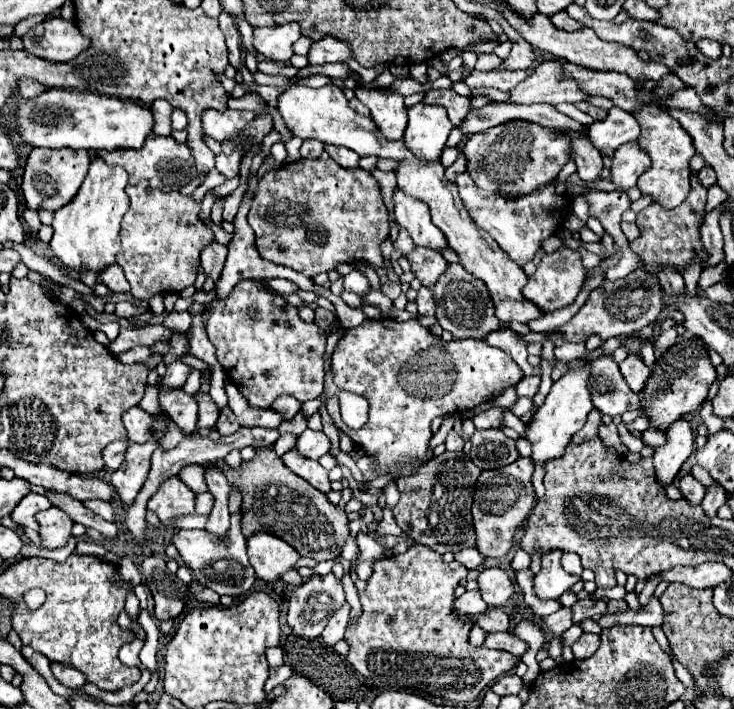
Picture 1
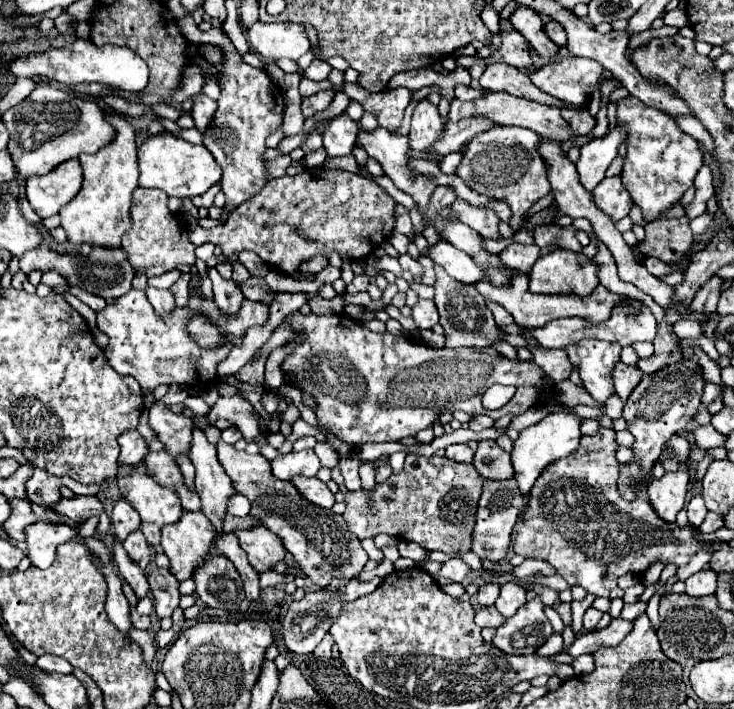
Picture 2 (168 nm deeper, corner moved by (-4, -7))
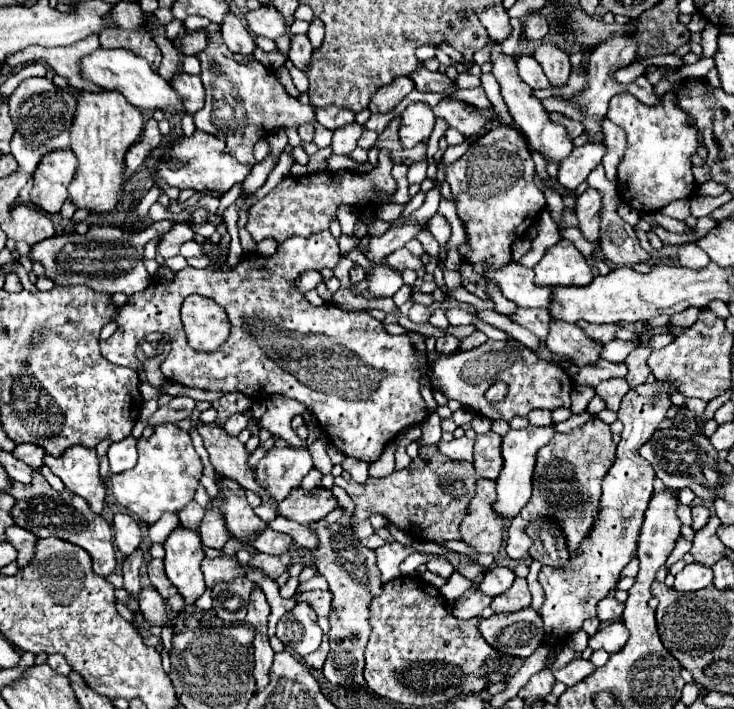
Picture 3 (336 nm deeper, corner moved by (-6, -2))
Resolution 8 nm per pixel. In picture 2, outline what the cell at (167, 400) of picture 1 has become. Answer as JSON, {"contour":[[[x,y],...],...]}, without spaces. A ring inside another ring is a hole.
{"contour":[[[194,429],[192,433],[190,461],[196,467],[196,493],[202,501],[200,511],[216,527],[216,535],[220,535],[228,507],[228,497],[236,495],[236,489],[232,485],[232,479],[228,479],[228,475],[224,473],[224,467],[220,467],[216,447],[210,445],[204,433],[198,429]]]}

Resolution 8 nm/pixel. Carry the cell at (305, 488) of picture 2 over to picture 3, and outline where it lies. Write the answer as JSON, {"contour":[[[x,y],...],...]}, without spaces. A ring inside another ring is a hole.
{"contour":[[[298,486],[290,492],[288,498],[278,504],[278,508],[278,514],[300,524],[310,524],[314,520],[322,520],[336,508],[336,496],[324,486],[312,490],[304,490],[302,486]]]}

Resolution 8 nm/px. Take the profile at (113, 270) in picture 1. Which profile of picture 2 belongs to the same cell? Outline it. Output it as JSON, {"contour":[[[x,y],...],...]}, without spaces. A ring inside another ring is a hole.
{"contour":[[[40,245],[20,257],[20,271],[32,273],[32,271],[58,271],[68,285],[80,285],[92,295],[98,295],[102,299],[118,299],[126,295],[132,289],[132,279],[136,271],[132,269],[128,257],[124,257],[122,249],[92,249],[88,255],[60,255],[52,251],[46,245]]]}

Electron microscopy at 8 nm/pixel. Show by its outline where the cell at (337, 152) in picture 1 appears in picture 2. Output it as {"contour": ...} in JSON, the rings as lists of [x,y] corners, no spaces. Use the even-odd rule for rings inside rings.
{"contour":[[[344,113],[332,119],[328,133],[324,133],[324,149],[328,155],[350,155],[356,141],[356,123]]]}

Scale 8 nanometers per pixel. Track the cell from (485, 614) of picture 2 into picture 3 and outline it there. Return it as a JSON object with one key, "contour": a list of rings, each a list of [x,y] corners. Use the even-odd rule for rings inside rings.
{"contour":[[[470,588],[466,590],[460,598],[458,598],[458,604],[454,606],[454,616],[460,616],[460,618],[476,618],[482,614],[484,608],[488,608],[492,602],[490,596],[484,596],[482,592]]]}

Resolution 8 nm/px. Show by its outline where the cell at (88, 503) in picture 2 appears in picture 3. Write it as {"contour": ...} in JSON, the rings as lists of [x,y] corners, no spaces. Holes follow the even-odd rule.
{"contour":[[[34,472],[32,484],[24,486],[20,482],[14,482],[14,488],[10,494],[18,500],[14,508],[14,520],[22,528],[30,528],[38,538],[48,538],[56,536],[62,540],[68,540],[80,548],[84,548],[94,562],[94,572],[102,578],[108,578],[110,574],[116,572],[116,550],[112,542],[112,532],[108,522],[102,516],[94,516],[92,510],[88,508],[86,500],[82,500],[74,492],[56,492],[40,472]]]}

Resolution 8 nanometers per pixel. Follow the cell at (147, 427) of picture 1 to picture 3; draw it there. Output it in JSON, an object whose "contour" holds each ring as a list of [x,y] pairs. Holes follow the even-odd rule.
{"contour":[[[126,436],[126,440],[110,444],[108,460],[110,460],[110,472],[112,474],[134,468],[134,464],[136,464],[136,442],[138,440],[134,436]]]}

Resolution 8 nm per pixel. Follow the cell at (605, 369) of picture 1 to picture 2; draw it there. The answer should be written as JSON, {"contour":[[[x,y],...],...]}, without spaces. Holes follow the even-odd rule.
{"contour":[[[596,339],[580,341],[566,349],[568,361],[578,369],[586,391],[598,403],[606,403],[606,399],[614,393],[610,371],[620,361],[620,349],[622,347],[616,343]]]}

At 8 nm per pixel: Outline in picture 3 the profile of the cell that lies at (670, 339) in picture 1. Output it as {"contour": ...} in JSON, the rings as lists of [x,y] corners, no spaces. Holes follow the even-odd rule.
{"contour":[[[646,324],[644,326],[644,334],[640,336],[640,344],[638,348],[634,348],[628,358],[624,360],[624,364],[628,366],[628,376],[626,376],[626,382],[630,384],[630,388],[636,388],[638,384],[644,384],[648,380],[648,376],[652,374],[650,372],[650,366],[648,366],[648,356],[652,354],[652,348],[648,346],[650,344],[650,338],[652,338],[652,326]]]}

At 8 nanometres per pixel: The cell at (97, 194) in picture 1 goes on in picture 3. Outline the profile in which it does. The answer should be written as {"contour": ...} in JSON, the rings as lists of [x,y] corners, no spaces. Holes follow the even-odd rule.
{"contour":[[[104,92],[78,96],[78,108],[74,116],[74,126],[70,128],[72,146],[80,166],[68,188],[70,200],[76,208],[88,210],[94,216],[108,216],[116,210],[124,192],[124,156],[128,148],[140,138],[144,128],[144,118],[138,108],[134,108],[122,94]]]}

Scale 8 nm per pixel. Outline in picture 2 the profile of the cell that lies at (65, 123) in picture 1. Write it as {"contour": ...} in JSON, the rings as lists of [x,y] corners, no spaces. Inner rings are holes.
{"contour":[[[38,85],[24,101],[2,115],[8,125],[8,153],[14,161],[18,179],[50,173],[56,165],[78,157],[80,153],[96,153],[114,139],[114,129],[108,125],[104,111],[88,97],[60,91],[52,85]]]}

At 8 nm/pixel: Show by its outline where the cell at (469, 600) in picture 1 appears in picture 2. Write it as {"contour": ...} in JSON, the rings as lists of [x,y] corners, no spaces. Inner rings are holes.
{"contour":[[[484,583],[478,589],[478,603],[480,605],[492,605],[498,595],[500,595],[500,585],[498,583]]]}

